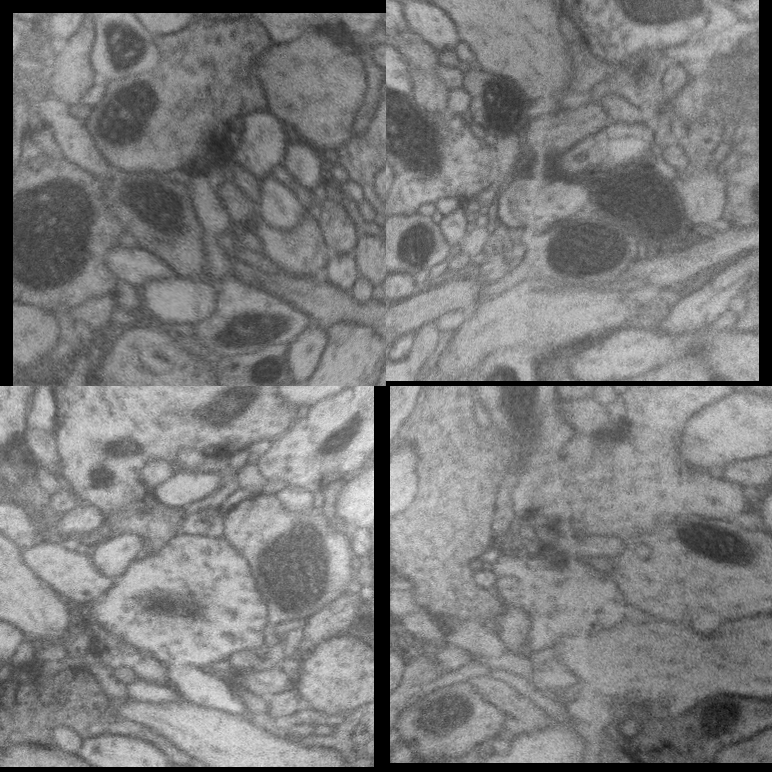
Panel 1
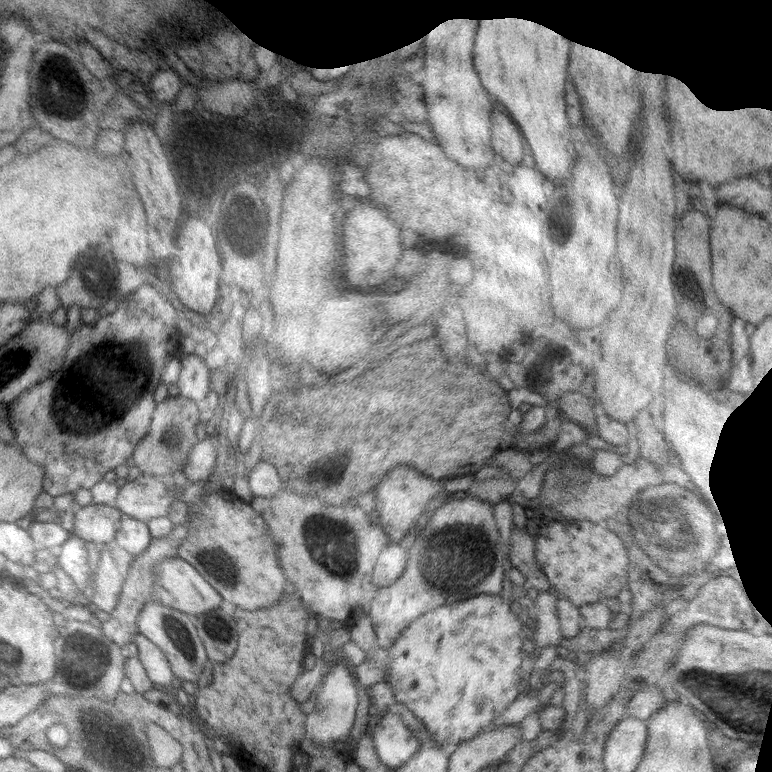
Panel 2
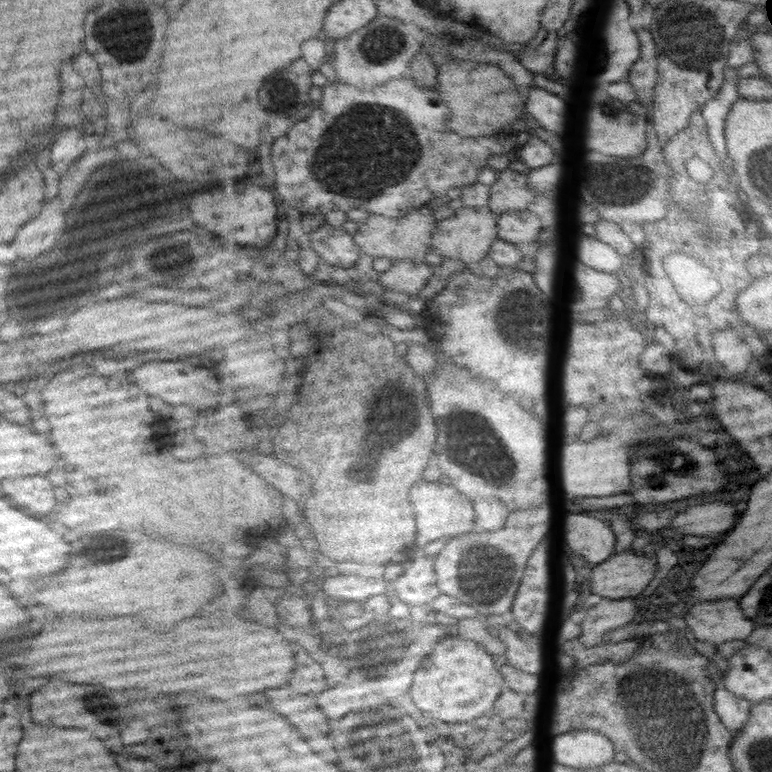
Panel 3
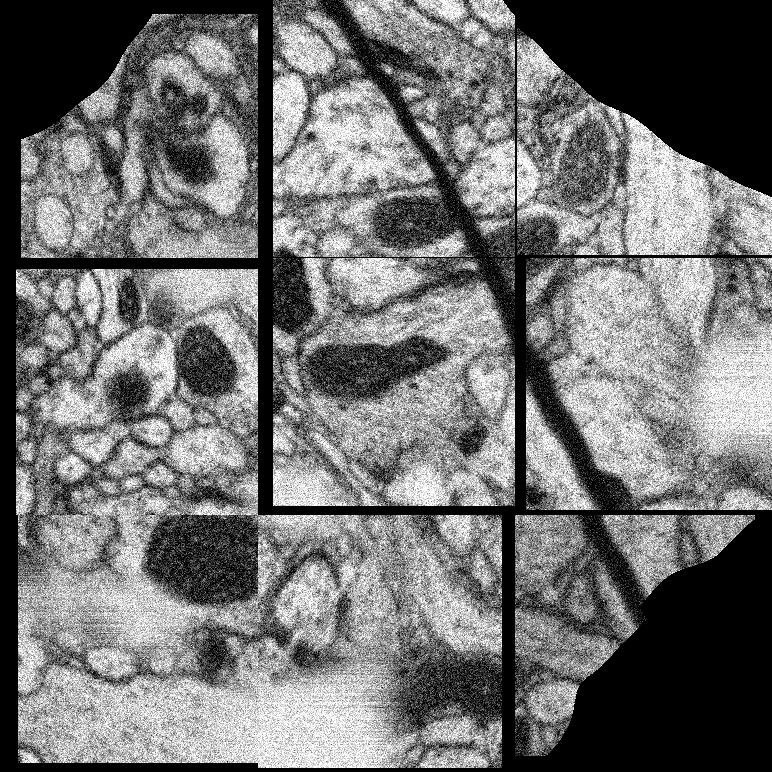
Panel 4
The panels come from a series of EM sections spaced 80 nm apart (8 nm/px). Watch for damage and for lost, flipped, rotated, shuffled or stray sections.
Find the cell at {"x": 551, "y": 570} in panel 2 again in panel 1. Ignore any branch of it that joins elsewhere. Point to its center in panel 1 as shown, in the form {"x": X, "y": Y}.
{"x": 340, "y": 676}

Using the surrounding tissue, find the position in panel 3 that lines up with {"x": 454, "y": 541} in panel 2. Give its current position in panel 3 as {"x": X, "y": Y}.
{"x": 471, "y": 565}

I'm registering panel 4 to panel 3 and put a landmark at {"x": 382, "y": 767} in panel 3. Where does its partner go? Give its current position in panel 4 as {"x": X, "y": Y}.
{"x": 598, "y": 159}

